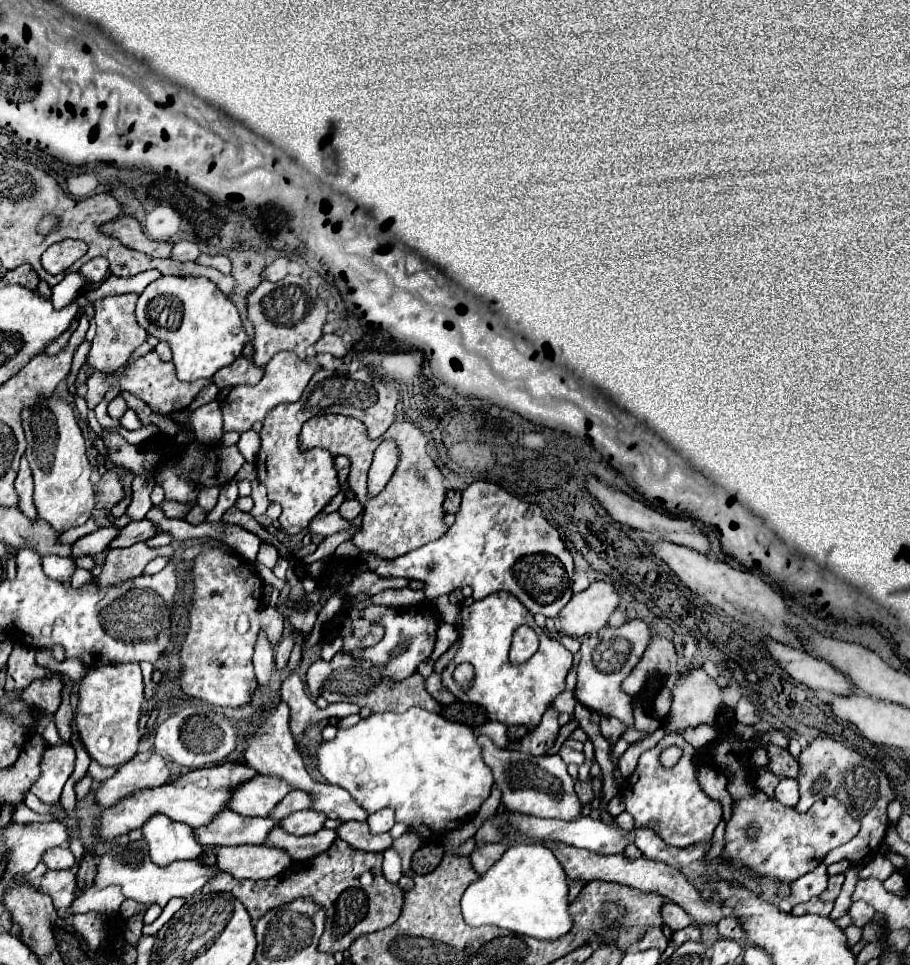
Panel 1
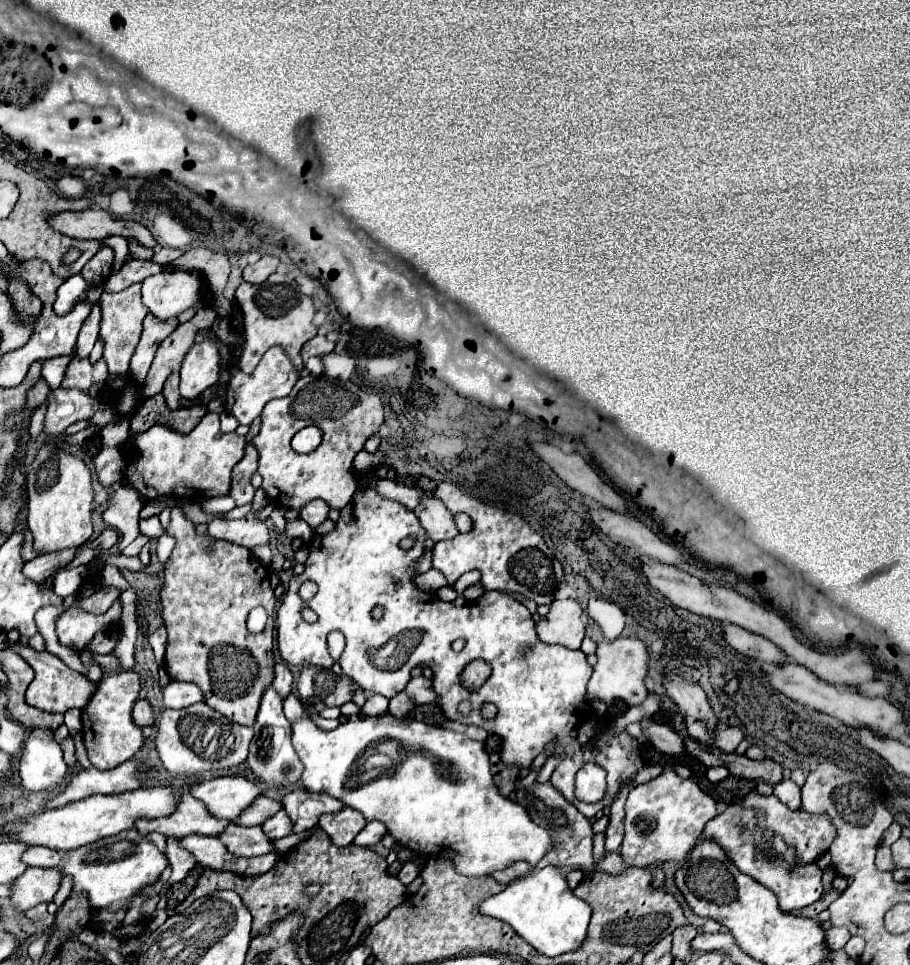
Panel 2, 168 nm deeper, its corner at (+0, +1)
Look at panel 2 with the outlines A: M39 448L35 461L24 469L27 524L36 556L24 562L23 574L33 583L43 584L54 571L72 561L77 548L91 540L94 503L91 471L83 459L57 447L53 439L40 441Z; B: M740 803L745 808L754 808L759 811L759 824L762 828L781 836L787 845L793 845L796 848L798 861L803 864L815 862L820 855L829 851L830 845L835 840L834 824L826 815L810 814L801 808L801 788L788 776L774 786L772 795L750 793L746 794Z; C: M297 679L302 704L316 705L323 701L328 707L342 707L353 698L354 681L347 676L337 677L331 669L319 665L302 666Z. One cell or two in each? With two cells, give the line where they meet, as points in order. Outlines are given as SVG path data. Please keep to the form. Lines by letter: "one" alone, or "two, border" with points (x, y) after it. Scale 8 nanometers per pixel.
A: two, border (76, 548), (70, 547), (60, 551), (36, 555)
B: two, border (772, 795), (776, 796), (793, 810), (798, 810), (800, 807)
C: one

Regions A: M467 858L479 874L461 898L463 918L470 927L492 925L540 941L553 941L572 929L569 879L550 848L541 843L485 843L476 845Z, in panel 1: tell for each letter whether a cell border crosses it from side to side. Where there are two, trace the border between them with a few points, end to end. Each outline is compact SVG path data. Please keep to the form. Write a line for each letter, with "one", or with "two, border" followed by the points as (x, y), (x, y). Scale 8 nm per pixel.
A: two, border (507, 844), (499, 858), (479, 875)

